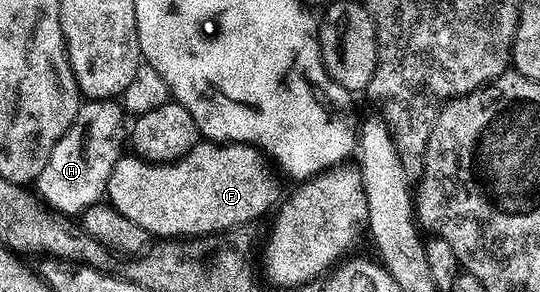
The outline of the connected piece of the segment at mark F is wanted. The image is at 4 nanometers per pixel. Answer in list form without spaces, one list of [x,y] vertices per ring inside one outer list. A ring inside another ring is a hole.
[[[202,139],[181,160],[173,161],[172,164],[151,164],[135,154],[122,155],[122,157],[117,160],[115,170],[112,171],[111,178],[108,180],[106,197],[110,204],[121,212],[123,216],[145,229],[148,235],[157,238],[175,238],[180,236],[179,234],[185,236],[209,236],[212,232],[225,232],[228,228],[237,228],[240,224],[249,224],[252,220],[259,219],[269,207],[272,209],[274,205],[282,199],[283,191],[281,192],[280,186],[277,185],[277,180],[273,177],[272,171],[274,172],[274,169],[271,167],[270,161],[262,149],[255,148],[251,144],[214,142]]]

